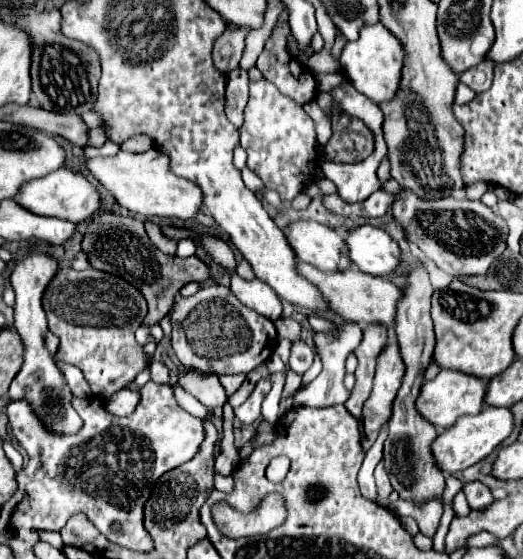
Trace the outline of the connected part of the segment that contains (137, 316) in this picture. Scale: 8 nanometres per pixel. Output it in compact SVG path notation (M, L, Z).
M60 269L48 283L42 295L42 305L48 315L48 329L60 339L60 347L56 353L58 359L64 363L76 365L84 373L86 381L92 387L92 395L110 399L116 391L124 389L126 383L134 381L136 375L146 367L146 355L134 339L134 331L142 325L146 317L146 301L142 293L136 291L136 287L132 287L124 279L96 269L76 271L76 277L74 277L74 271Z

